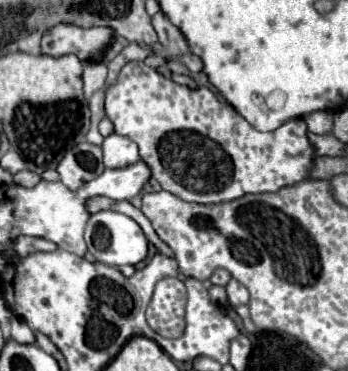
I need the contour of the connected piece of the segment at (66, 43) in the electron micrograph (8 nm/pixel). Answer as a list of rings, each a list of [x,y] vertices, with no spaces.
[[[55,25],[41,37],[41,53],[51,57],[77,55],[81,61],[101,61],[103,51],[111,45],[113,29],[91,27],[79,29],[79,25]]]

